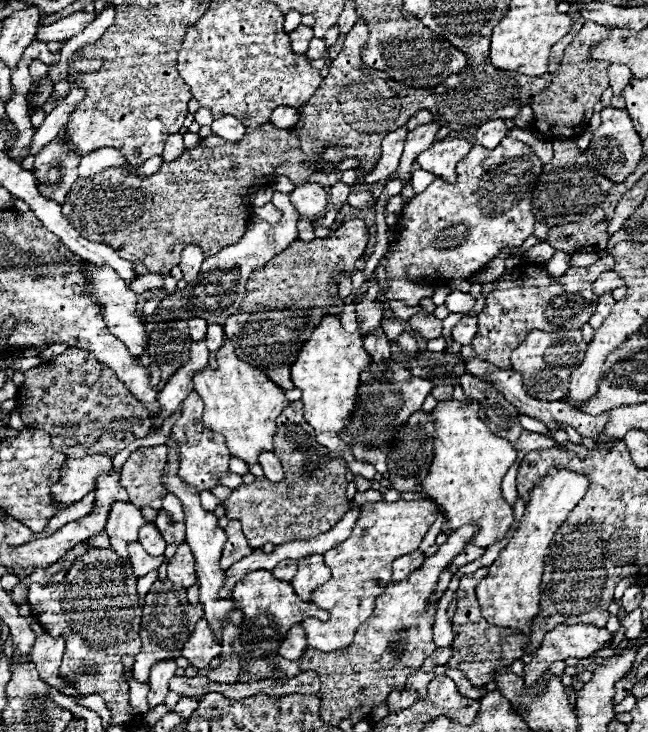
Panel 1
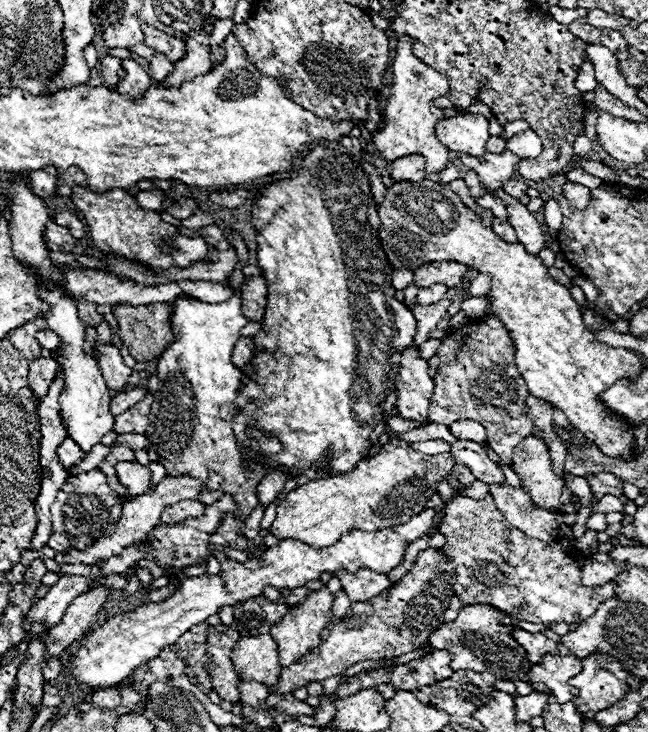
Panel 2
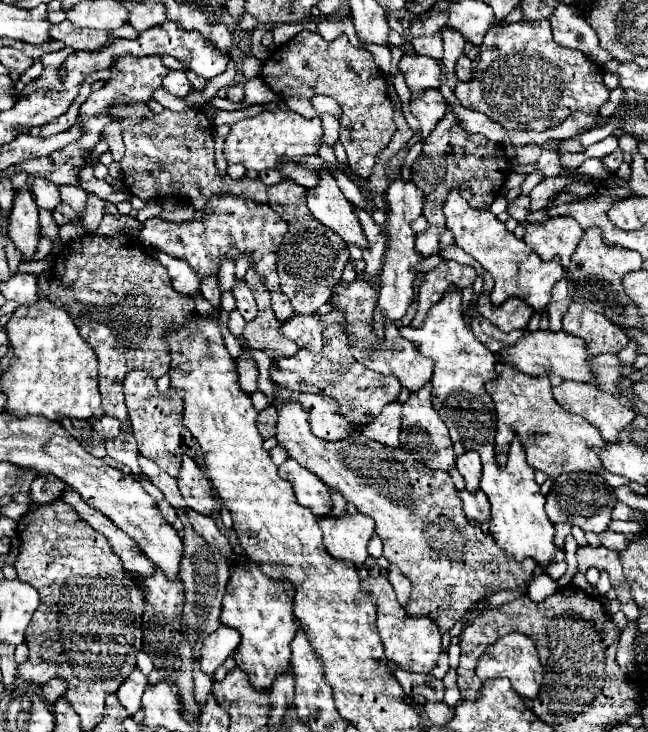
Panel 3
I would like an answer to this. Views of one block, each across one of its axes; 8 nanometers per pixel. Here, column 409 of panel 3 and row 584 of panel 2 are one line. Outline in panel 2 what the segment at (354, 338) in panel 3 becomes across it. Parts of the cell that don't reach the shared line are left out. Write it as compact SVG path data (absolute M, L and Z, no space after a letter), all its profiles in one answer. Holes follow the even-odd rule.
M336 572L336 578L340 578L342 590L348 594L350 602L366 602L368 598L378 596L390 586L390 580L386 574L376 574L376 572L358 572L358 574L348 574L348 572Z

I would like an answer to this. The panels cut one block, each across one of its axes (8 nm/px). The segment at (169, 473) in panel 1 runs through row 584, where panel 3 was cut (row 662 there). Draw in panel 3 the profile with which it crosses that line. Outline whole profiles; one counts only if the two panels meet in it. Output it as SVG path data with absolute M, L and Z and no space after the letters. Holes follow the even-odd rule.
M220 626L216 632L212 632L202 646L202 656L200 656L200 670L204 674L214 674L222 662L232 656L232 652L240 644L240 634L234 628Z

